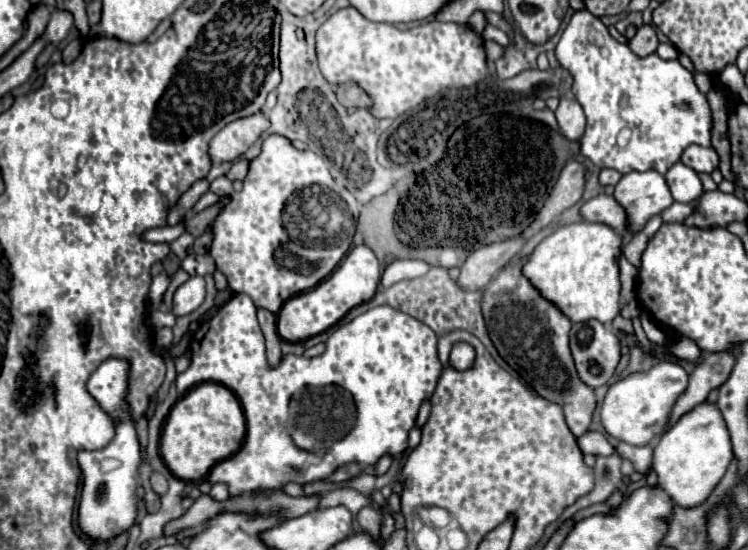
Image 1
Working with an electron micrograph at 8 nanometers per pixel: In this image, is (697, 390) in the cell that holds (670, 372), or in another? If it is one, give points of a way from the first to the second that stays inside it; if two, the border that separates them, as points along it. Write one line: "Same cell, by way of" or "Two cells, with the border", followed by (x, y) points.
Two cells, with the border (669, 426), (672, 409), (676, 401), (688, 388), (689, 375)

